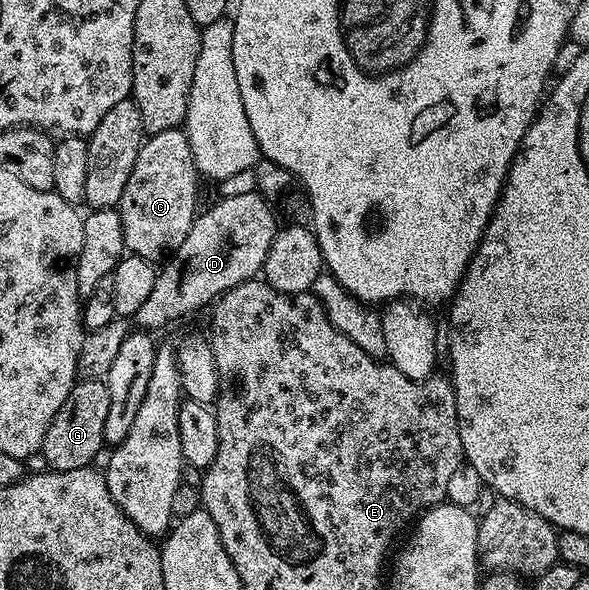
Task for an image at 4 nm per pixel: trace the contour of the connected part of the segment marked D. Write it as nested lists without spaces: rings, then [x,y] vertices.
[[[250,191],[229,196],[217,203],[211,212],[203,212],[196,217],[185,245],[185,250],[189,254],[183,270],[178,279],[163,275],[156,279],[153,294],[149,294],[146,305],[141,308],[137,317],[137,322],[140,322],[138,325],[142,329],[157,332],[157,329],[193,313],[208,303],[209,306],[229,289],[254,279],[262,271],[265,258],[268,257],[279,231],[279,225],[274,207],[258,191]]]

